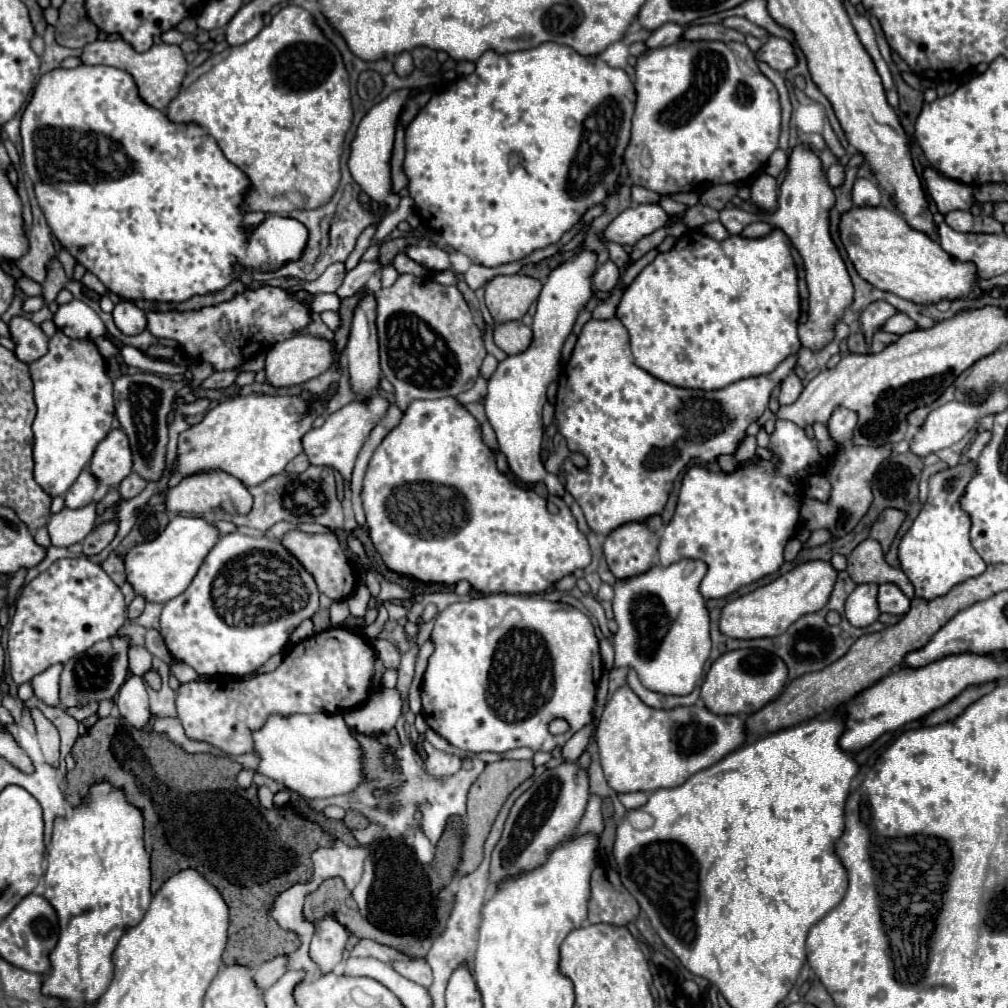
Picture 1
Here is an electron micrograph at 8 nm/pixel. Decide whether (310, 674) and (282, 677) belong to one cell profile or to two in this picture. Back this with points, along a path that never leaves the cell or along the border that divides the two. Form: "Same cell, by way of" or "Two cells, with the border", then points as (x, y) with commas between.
Same cell, by way of (297, 685)

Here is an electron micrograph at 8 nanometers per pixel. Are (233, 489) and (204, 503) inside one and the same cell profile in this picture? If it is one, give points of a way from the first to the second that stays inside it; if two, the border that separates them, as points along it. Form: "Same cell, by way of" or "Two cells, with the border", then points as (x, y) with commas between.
Same cell, by way of (215, 491)

